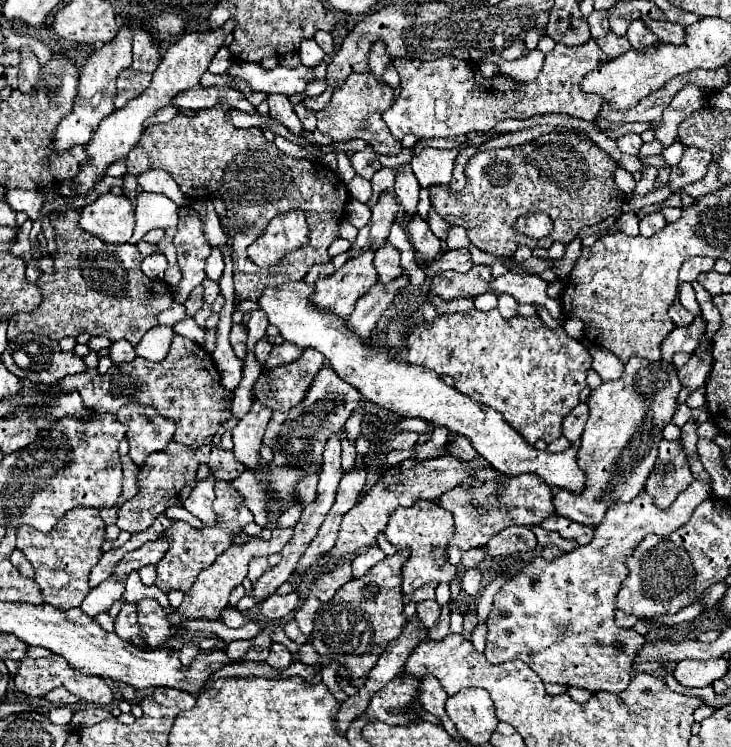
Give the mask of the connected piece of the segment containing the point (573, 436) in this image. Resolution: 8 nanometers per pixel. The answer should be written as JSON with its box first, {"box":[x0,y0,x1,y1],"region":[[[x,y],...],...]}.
{"box":[562,403,588,443],"region":[[[578,403],[578,407],[564,419],[562,431],[564,431],[564,437],[566,437],[570,443],[580,441],[580,437],[582,437],[582,433],[584,433],[586,419],[588,419],[588,405],[586,405],[586,403]]]}

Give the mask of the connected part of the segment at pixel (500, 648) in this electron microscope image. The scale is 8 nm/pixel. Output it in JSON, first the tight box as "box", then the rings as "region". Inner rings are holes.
{"box":[484,479,710,693],"region":[[[694,479],[686,491],[682,491],[676,501],[670,505],[670,509],[658,509],[654,501],[640,493],[634,497],[632,503],[616,503],[612,505],[604,521],[596,525],[594,539],[584,545],[576,547],[574,551],[558,557],[558,559],[544,559],[536,557],[532,563],[528,563],[516,577],[512,577],[494,597],[492,611],[486,619],[488,623],[488,645],[484,655],[490,663],[500,665],[504,661],[520,659],[524,661],[544,683],[560,683],[568,687],[582,687],[592,693],[606,691],[606,693],[620,693],[626,689],[632,673],[632,661],[636,655],[636,649],[644,645],[644,637],[638,635],[634,629],[620,629],[614,623],[614,611],[616,611],[616,593],[620,591],[622,581],[628,577],[626,559],[636,551],[636,545],[648,535],[668,535],[676,531],[680,525],[688,523],[692,511],[710,497],[710,485],[704,481]]]}

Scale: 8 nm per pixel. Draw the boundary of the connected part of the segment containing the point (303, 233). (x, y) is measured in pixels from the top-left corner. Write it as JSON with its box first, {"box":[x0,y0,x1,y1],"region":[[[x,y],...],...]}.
{"box":[248,211,308,267],"region":[[[290,211],[270,221],[266,233],[248,247],[248,257],[260,267],[272,267],[284,255],[300,249],[308,241],[308,225],[302,211]]]}

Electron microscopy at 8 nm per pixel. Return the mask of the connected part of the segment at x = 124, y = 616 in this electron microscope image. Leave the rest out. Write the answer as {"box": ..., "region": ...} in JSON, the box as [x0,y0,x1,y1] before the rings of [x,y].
{"box":[114,603,144,645],"region":[[[124,603],[116,621],[114,621],[116,635],[122,637],[124,641],[130,641],[134,645],[142,645],[144,639],[140,637],[140,625],[136,619],[136,605],[134,603]]]}

